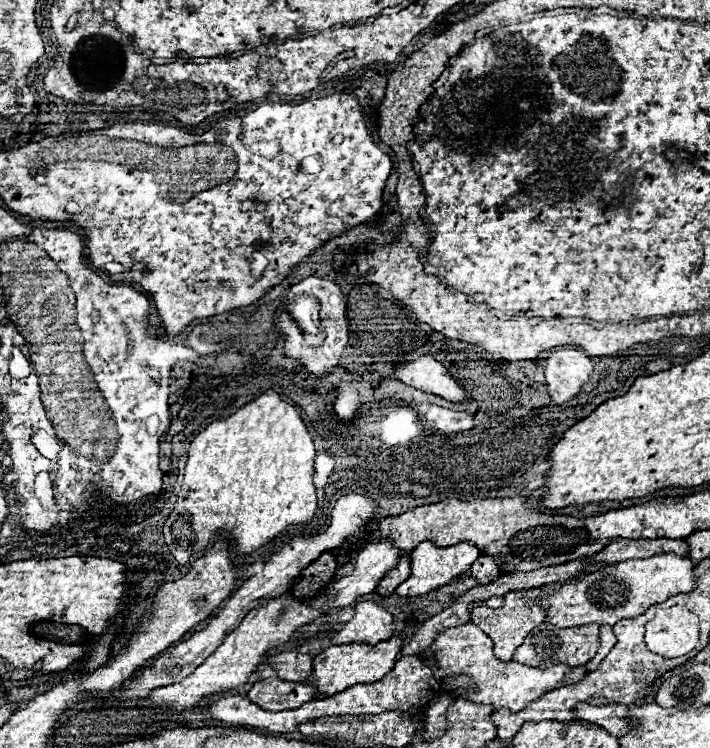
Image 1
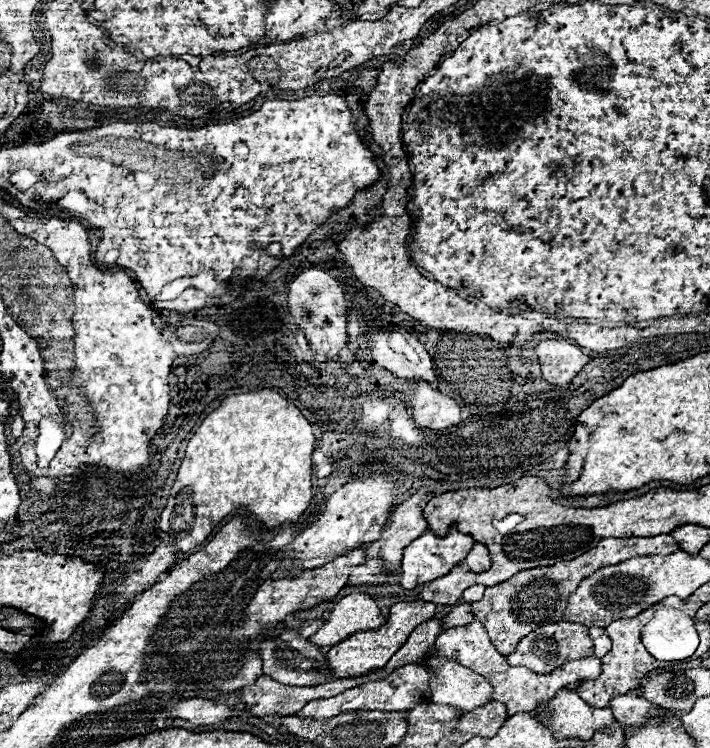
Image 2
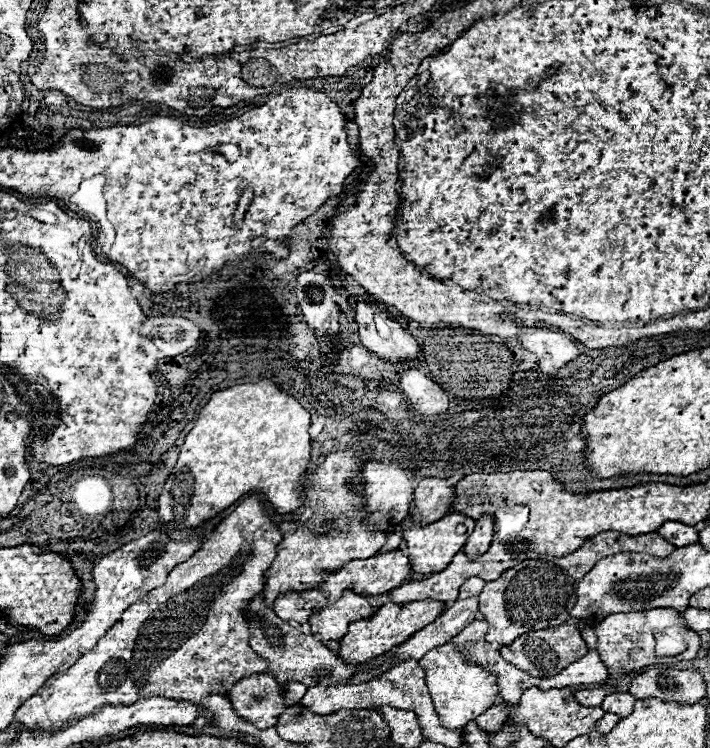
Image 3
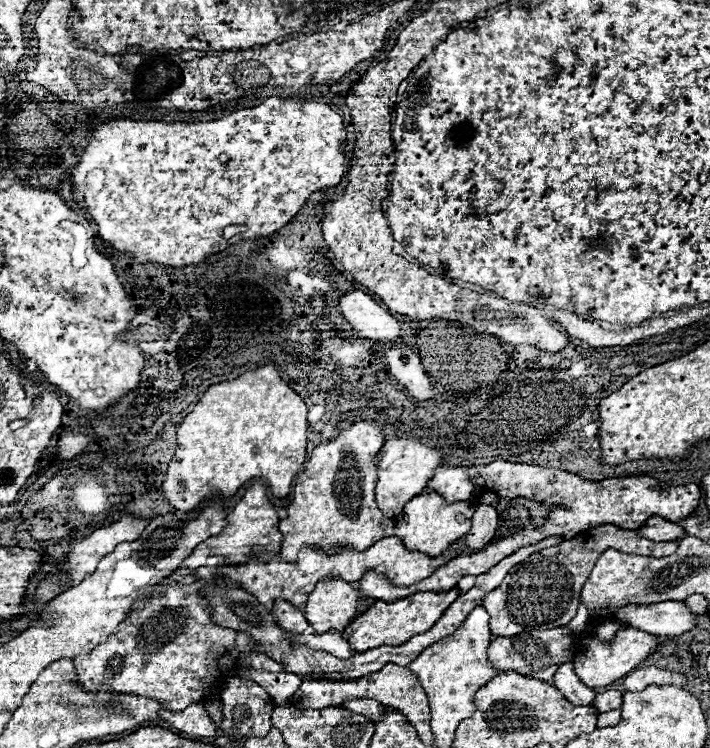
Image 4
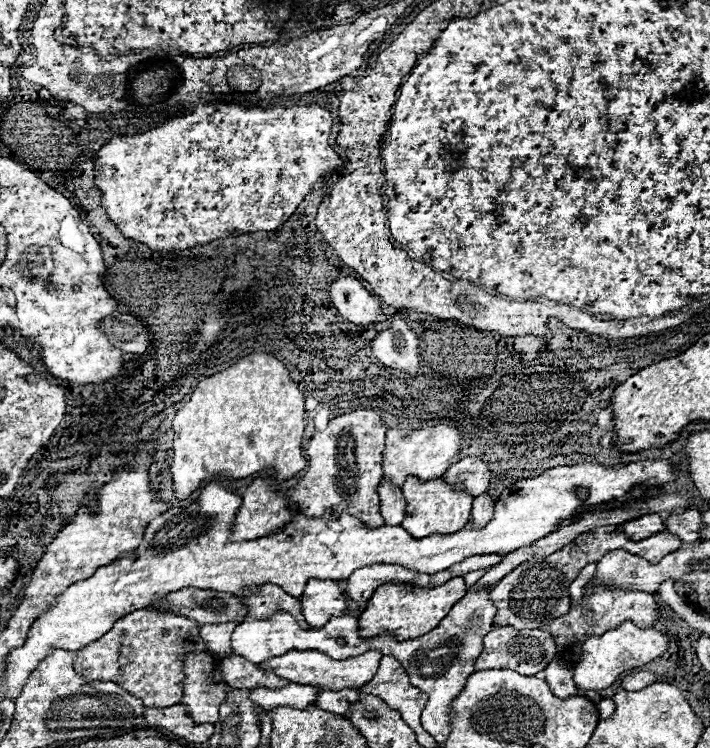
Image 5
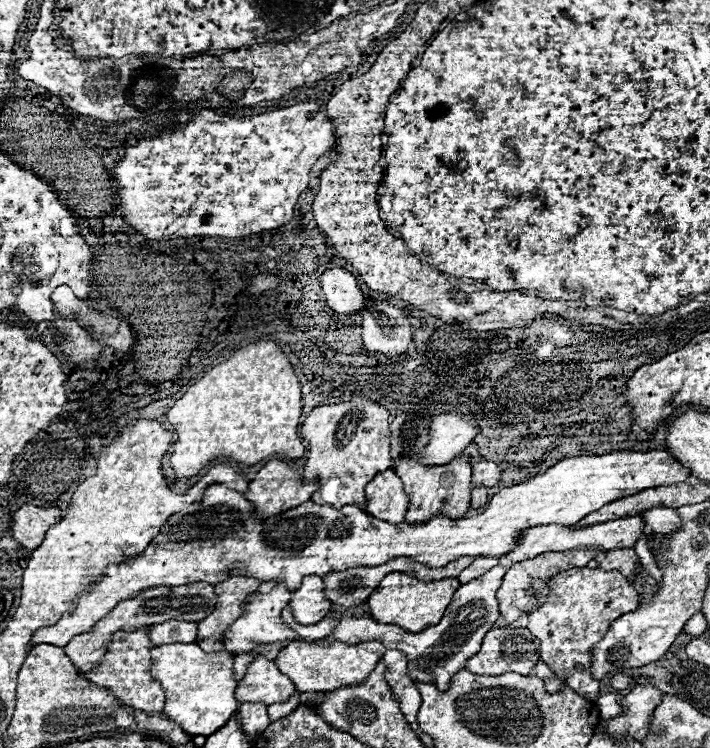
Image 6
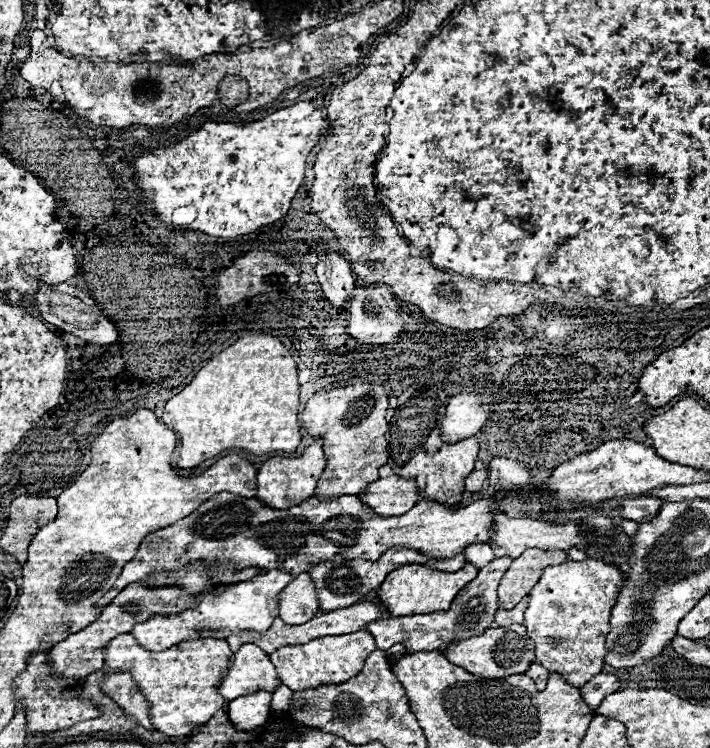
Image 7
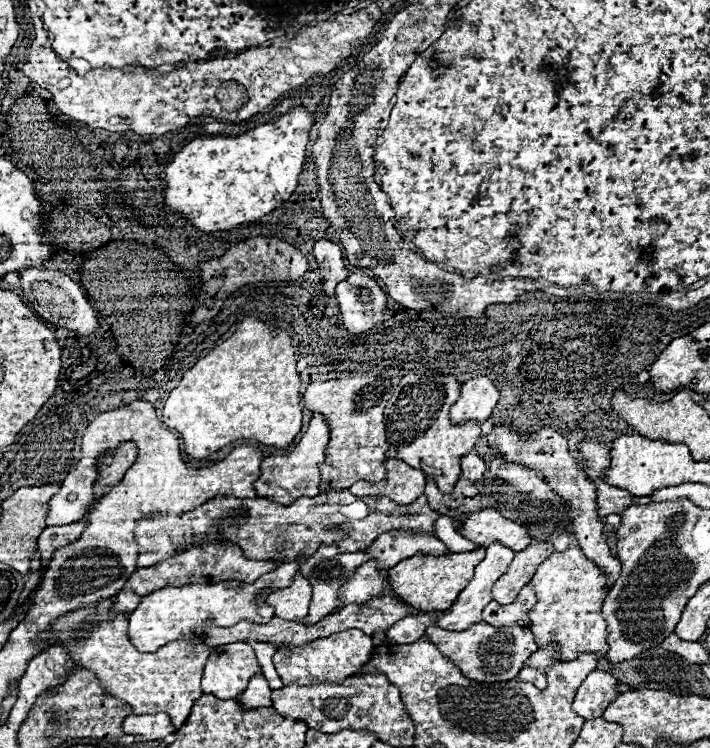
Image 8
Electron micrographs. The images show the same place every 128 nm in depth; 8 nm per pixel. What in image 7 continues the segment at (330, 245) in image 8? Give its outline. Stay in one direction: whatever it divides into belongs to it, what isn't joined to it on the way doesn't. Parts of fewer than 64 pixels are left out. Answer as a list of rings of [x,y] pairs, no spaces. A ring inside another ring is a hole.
[[[338,252],[322,254],[316,264],[316,276],[318,276],[318,282],[322,286],[326,300],[332,306],[342,308],[342,304],[348,300],[356,282],[352,268],[344,260],[344,256]]]

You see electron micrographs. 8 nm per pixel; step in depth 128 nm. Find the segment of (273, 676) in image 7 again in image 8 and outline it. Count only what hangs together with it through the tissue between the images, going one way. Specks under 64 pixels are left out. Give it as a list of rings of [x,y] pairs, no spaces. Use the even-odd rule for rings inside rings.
[[[234,642],[218,646],[204,666],[202,690],[218,698],[238,698],[246,690],[250,676],[260,670],[254,650],[248,644]]]

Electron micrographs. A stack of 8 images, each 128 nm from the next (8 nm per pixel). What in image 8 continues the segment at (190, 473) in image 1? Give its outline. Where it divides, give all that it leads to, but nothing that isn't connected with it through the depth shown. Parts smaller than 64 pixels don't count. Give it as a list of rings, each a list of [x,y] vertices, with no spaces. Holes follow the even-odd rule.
[[[250,316],[244,318],[228,340],[184,374],[162,408],[162,420],[182,434],[184,452],[194,460],[242,438],[286,448],[302,430],[300,376],[288,332],[272,330]]]

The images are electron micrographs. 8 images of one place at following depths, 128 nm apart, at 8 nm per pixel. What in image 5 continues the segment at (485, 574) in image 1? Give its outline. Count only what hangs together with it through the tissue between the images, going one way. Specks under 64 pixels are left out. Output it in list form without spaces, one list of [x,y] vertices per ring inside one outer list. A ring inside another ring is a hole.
[[[480,494],[478,498],[474,498],[472,506],[474,526],[484,526],[484,522],[492,516],[492,510],[494,510],[494,500],[488,494]]]

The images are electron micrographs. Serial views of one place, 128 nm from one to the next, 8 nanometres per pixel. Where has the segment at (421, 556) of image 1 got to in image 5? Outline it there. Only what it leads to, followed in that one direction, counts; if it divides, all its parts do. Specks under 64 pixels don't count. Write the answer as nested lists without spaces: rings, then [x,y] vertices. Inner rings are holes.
[[[408,476],[402,484],[402,492],[406,498],[406,520],[402,522],[402,528],[406,528],[414,538],[424,538],[426,534],[452,534],[454,530],[462,530],[466,522],[470,520],[472,510],[472,496],[466,494],[466,490],[454,490],[450,484],[446,484],[442,478],[420,482],[418,478]]]

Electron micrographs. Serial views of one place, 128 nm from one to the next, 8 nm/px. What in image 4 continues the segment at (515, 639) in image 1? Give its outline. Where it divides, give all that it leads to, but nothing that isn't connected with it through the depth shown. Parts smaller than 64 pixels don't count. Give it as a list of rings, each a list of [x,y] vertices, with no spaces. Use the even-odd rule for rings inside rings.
[[[602,524],[590,530],[584,530],[572,540],[562,542],[560,546],[546,548],[528,556],[524,562],[514,566],[502,580],[502,584],[488,592],[482,600],[482,606],[490,614],[490,630],[494,636],[514,636],[524,628],[558,628],[566,626],[578,608],[580,590],[590,576],[590,570],[596,558],[608,550],[626,550],[626,554],[664,558],[666,554],[674,554],[678,548],[678,540],[670,542],[652,542],[636,534],[636,530],[622,530],[612,524]]]

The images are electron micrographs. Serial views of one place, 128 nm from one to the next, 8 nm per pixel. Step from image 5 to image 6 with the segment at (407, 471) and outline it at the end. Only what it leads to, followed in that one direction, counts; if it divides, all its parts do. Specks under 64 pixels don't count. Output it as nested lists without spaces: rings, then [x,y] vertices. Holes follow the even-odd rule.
[[[448,414],[436,416],[432,426],[430,426],[430,442],[424,448],[424,464],[446,464],[446,462],[452,462],[474,438],[476,438],[476,426],[472,426],[470,422],[464,424],[464,420],[450,420]]]

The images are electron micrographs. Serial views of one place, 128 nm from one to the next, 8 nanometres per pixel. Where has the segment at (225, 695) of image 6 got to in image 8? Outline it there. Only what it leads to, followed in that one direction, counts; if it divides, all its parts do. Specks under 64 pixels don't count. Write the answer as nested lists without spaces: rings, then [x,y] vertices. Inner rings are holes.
[[[104,598],[102,602],[96,602],[96,606],[82,606],[58,618],[52,626],[48,646],[64,646],[80,668],[94,672],[106,694],[128,702],[134,714],[166,712],[170,714],[174,728],[182,726],[190,714],[192,702],[204,694],[200,688],[202,670],[214,648],[202,644],[200,638],[192,638],[170,642],[158,652],[138,652],[126,636],[128,614],[110,618],[110,604],[114,604],[114,598]]]

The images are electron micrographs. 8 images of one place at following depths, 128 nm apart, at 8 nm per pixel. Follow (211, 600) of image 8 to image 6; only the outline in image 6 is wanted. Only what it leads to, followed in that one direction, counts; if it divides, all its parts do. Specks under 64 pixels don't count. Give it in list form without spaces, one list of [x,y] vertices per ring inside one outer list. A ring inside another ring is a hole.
[[[274,580],[262,582],[258,586],[258,590],[246,598],[240,618],[236,618],[228,626],[228,630],[224,634],[226,650],[238,654],[238,652],[254,652],[258,644],[268,644],[268,642],[272,644],[272,642],[282,642],[282,640],[294,642],[296,640],[294,630],[290,630],[286,624],[282,624],[282,618],[280,618],[286,598],[290,598],[290,590],[284,584],[278,584]],[[166,620],[162,624],[154,624],[148,630],[150,640],[154,646],[158,644],[190,644],[196,640],[198,632],[198,622],[180,622],[180,620]]]

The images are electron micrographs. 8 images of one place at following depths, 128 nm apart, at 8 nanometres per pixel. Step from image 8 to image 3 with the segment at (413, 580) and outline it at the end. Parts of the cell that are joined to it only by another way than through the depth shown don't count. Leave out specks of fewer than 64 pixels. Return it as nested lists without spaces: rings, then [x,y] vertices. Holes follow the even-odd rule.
[[[430,598],[408,602],[408,604],[388,602],[388,604],[380,606],[374,616],[370,616],[366,620],[356,620],[348,626],[348,634],[340,640],[338,656],[342,656],[342,660],[346,664],[364,664],[364,662],[372,660],[376,654],[384,654],[384,652],[400,646],[402,642],[406,642],[406,638],[410,638],[412,634],[422,630],[422,626],[428,626],[430,622],[434,622],[434,618],[438,618],[438,614],[442,614],[442,610],[444,610],[444,604],[438,600],[430,600]]]

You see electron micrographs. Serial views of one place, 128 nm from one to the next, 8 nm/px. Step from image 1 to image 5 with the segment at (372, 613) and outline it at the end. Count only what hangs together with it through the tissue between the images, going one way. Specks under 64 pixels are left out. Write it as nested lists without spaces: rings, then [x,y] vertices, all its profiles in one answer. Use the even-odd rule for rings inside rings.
[[[312,578],[300,596],[302,614],[312,628],[322,628],[332,616],[342,616],[346,608],[346,596],[338,582]]]

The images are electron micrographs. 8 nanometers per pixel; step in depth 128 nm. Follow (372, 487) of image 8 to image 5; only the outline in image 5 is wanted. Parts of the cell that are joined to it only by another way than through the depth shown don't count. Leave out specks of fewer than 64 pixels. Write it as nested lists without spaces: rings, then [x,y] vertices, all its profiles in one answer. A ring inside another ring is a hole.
[[[382,478],[378,484],[378,496],[380,496],[380,514],[386,524],[402,524],[404,520],[404,494],[398,490],[398,486],[392,484],[392,480]]]

